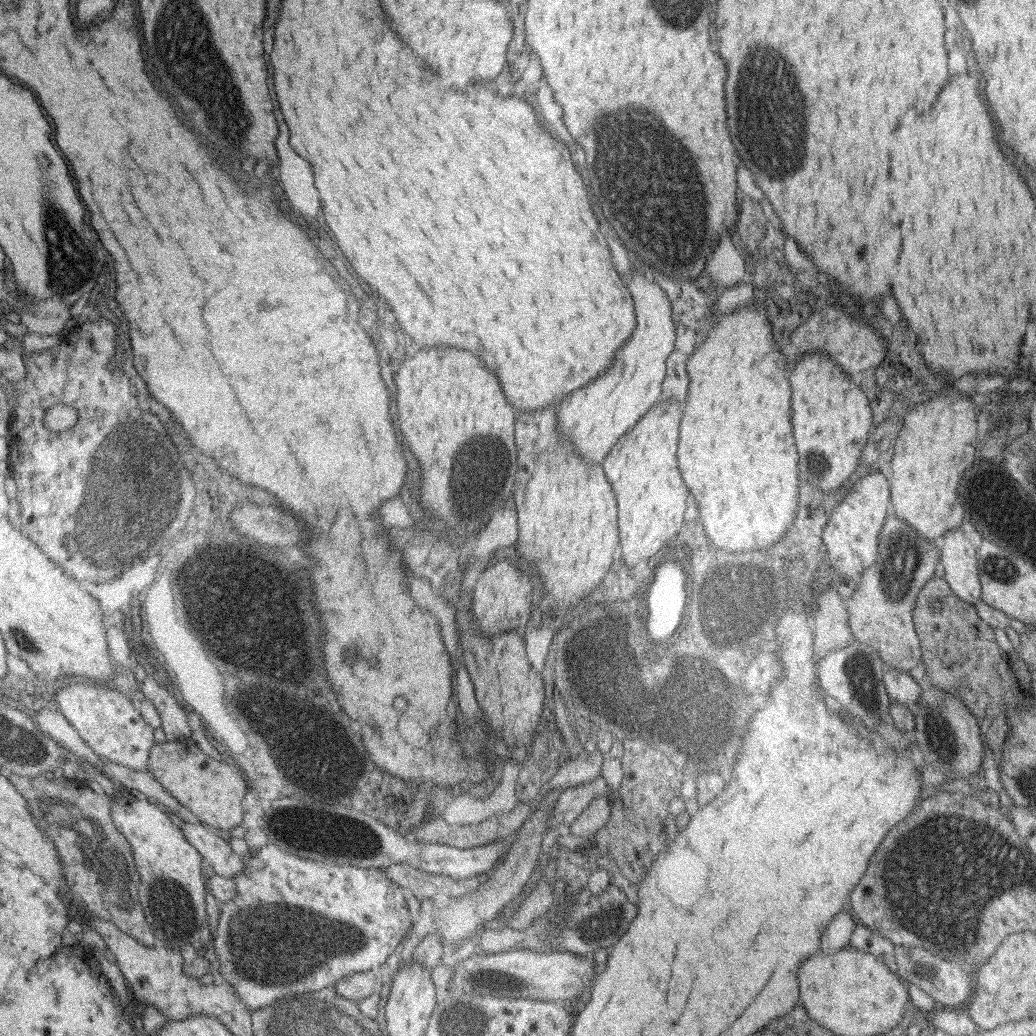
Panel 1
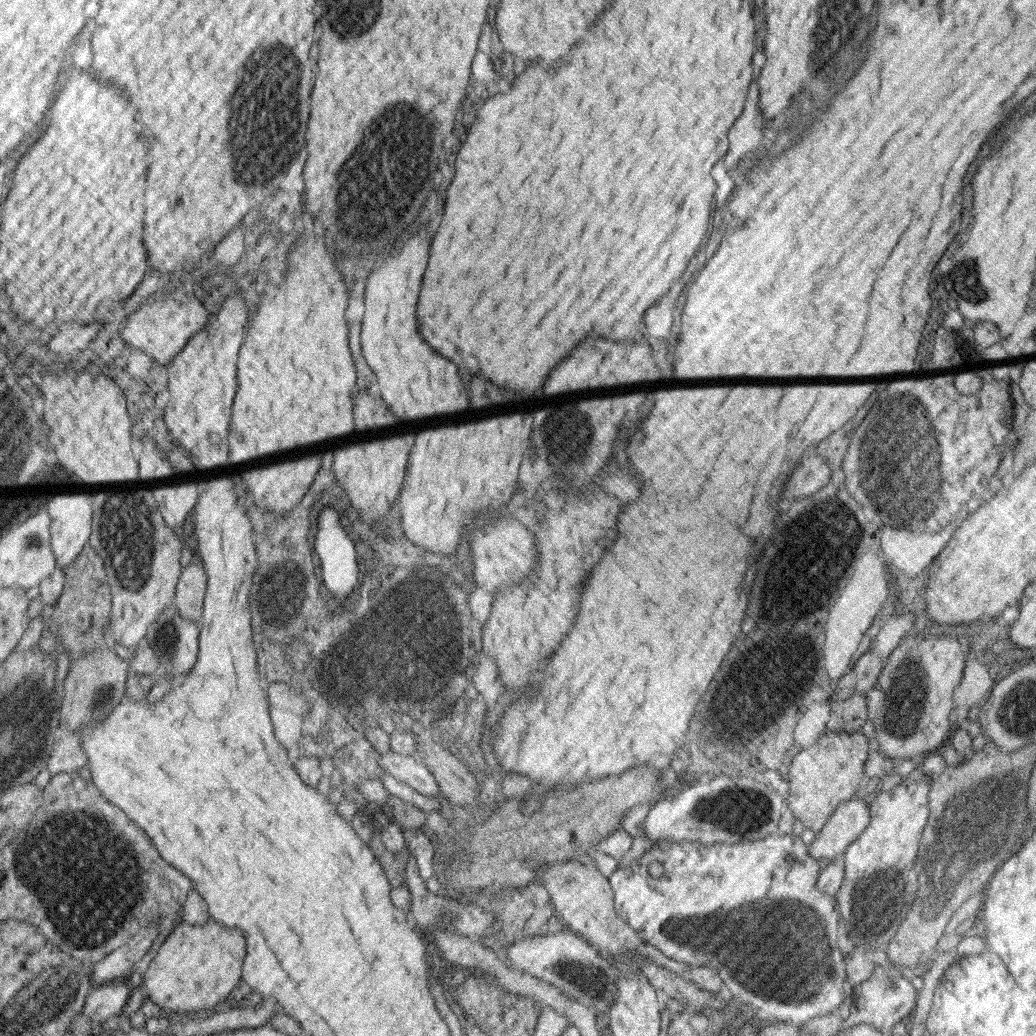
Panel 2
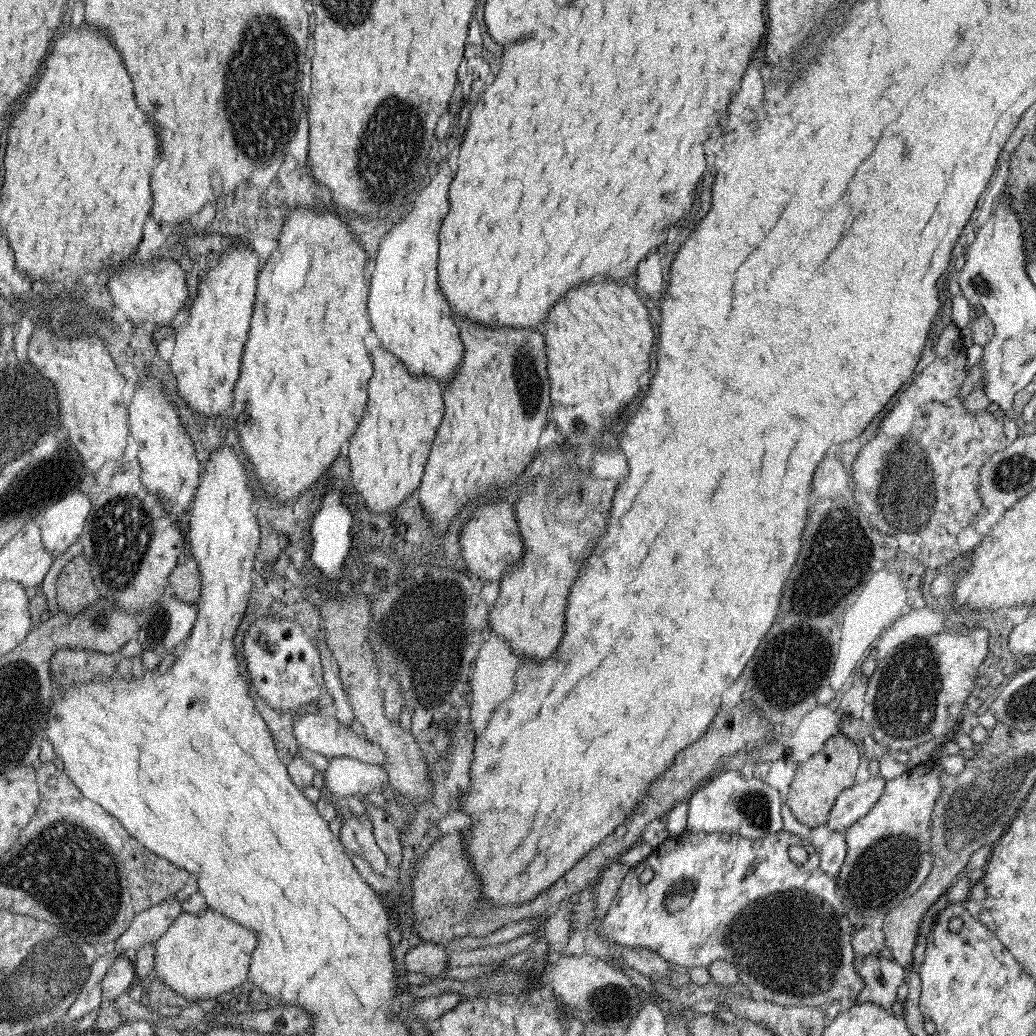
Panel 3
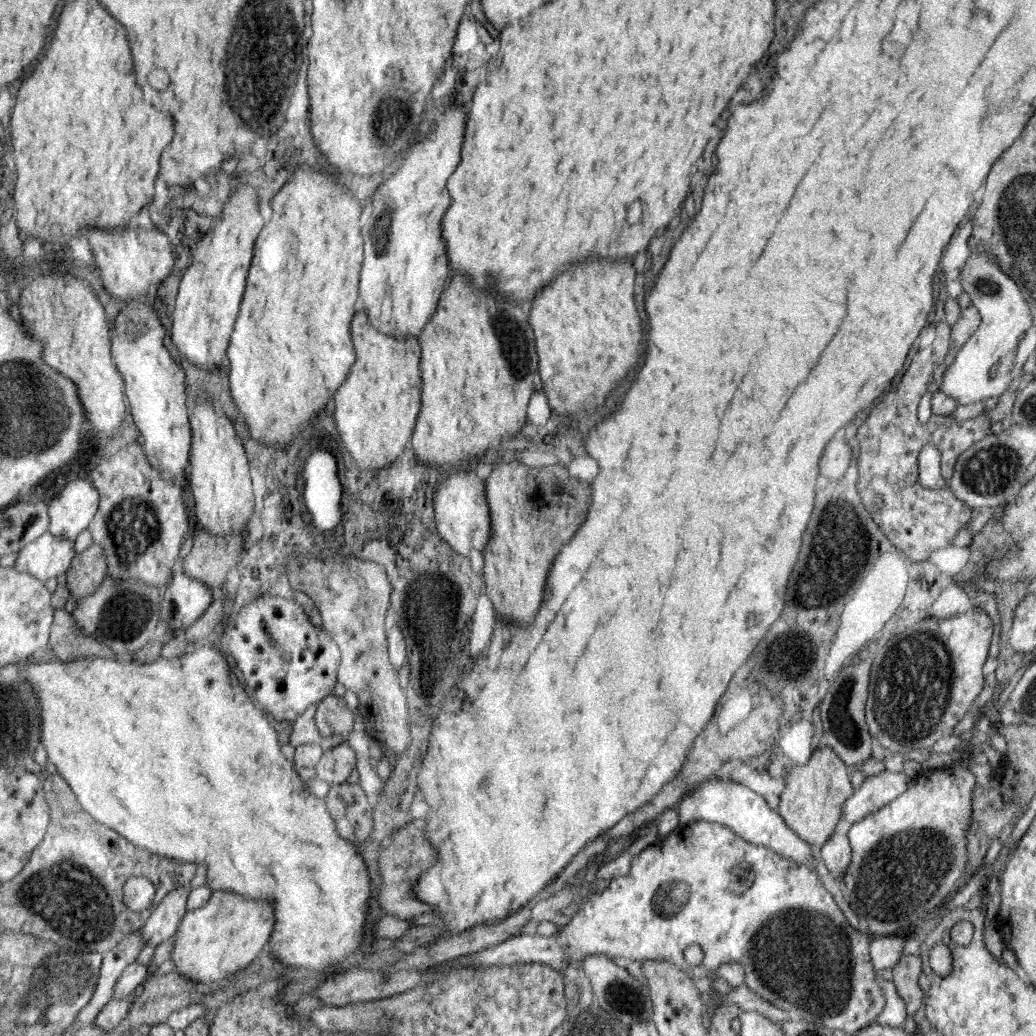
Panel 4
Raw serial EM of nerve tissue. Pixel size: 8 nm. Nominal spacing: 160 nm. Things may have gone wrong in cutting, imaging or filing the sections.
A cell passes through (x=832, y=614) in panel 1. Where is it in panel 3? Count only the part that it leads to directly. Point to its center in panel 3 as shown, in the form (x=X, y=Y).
(x=186, y=579)

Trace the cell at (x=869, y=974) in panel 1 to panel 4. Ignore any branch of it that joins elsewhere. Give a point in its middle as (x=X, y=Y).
(x=226, y=936)

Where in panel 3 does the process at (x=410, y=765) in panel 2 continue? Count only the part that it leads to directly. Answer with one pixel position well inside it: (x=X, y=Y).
(x=346, y=777)

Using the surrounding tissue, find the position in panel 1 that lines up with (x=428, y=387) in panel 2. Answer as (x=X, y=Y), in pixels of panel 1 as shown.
(x=615, y=366)

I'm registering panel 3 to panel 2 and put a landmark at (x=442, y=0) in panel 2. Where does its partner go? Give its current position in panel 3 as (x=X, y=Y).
(x=439, y=4)

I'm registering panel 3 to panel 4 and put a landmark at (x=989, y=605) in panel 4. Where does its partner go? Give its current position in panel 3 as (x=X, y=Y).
(x=990, y=612)

